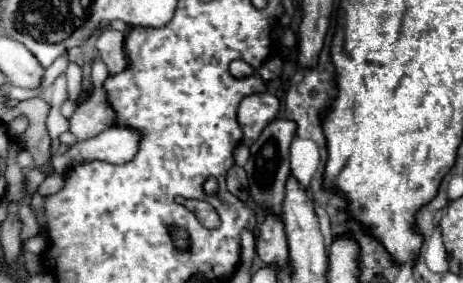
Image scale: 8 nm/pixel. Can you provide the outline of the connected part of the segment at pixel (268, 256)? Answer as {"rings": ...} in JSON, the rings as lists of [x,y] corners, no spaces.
{"rings":[[[269,213],[259,229],[257,237],[257,255],[263,263],[275,263],[279,267],[287,267],[289,251],[287,251],[287,237],[283,229],[281,215]]]}

